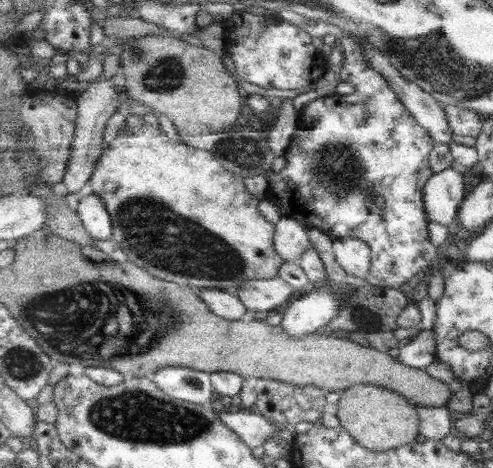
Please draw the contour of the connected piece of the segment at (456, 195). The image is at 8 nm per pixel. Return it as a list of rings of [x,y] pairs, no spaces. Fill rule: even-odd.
[[[453,165],[435,173],[425,184],[425,211],[429,219],[443,226],[453,226],[465,194],[463,168]]]

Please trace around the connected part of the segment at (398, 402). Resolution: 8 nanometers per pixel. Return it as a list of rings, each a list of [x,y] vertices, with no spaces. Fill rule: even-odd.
[[[356,384],[340,393],[336,412],[341,425],[355,436],[357,442],[375,452],[410,445],[420,433],[417,405],[393,389],[373,384]]]

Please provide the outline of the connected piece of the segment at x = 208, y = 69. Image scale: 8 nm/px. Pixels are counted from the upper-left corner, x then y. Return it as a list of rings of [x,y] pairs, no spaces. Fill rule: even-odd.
[[[152,35],[127,40],[119,57],[127,94],[168,117],[180,135],[223,133],[237,124],[246,96],[215,52],[176,37]]]

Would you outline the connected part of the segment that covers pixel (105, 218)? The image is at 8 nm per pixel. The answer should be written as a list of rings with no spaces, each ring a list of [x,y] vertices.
[[[91,193],[79,201],[76,210],[85,228],[94,239],[113,239],[113,219],[105,201],[99,195]]]

